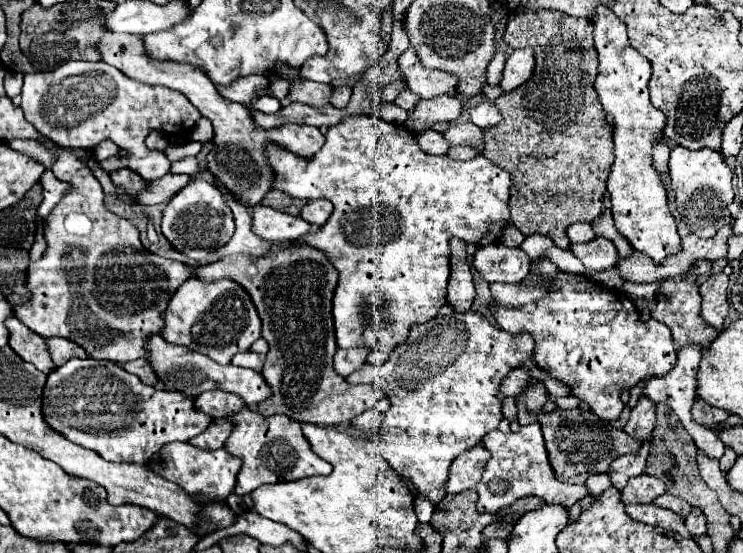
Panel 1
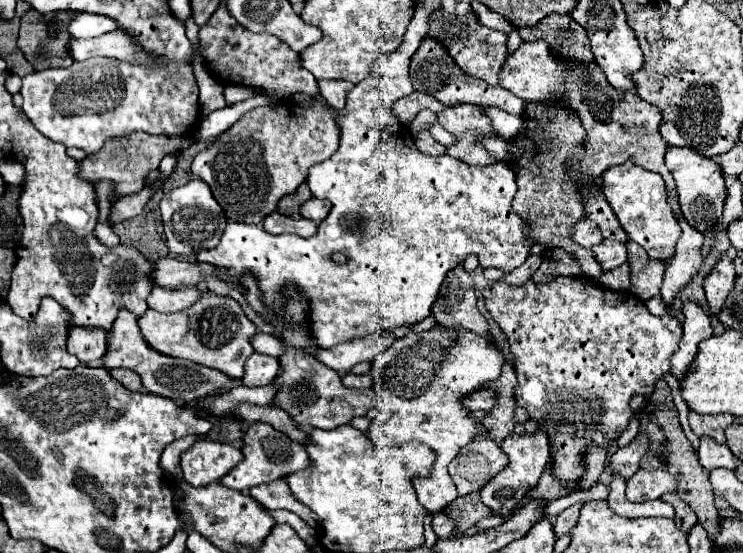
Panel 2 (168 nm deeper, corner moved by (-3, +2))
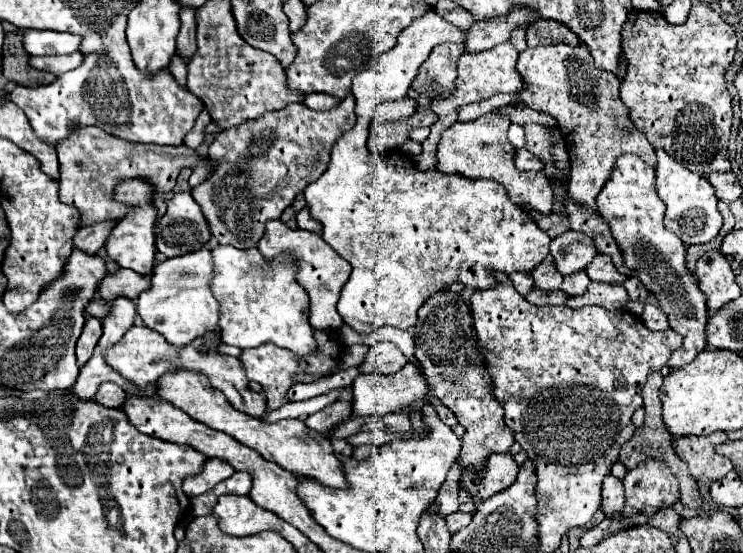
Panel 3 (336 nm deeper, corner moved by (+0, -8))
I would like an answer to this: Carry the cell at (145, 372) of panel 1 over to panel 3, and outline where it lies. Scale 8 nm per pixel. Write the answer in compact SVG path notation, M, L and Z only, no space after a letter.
M103 382L95 394L95 400L103 406L111 406L111 408L121 408L127 400L127 394L113 382Z

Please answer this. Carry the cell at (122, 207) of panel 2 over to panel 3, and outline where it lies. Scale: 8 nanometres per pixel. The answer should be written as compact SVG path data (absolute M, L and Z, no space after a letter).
M111 220L111 222L97 222L97 224L91 224L91 226L83 226L79 232L77 232L77 238L73 238L75 242L75 248L81 248L89 254L95 254L109 238L111 230L117 226L119 220Z

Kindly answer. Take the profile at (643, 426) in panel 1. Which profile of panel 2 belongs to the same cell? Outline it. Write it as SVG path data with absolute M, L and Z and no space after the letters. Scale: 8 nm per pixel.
M638 434L628 448L620 448L616 454L610 456L612 474L618 474L624 480L630 480L636 474L640 458L644 456L646 448L648 448L648 438L644 434Z

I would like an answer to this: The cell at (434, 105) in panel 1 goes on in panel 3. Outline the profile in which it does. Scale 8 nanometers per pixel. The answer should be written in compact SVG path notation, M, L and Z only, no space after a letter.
M495 112L479 116L471 122L455 122L441 134L437 146L437 166L441 172L457 172L467 178L485 178L497 180L507 188L509 198L513 204L521 206L523 210L539 210L549 214L553 210L553 190L549 180L541 172L519 172L513 166L513 152L515 148L507 142L507 118Z

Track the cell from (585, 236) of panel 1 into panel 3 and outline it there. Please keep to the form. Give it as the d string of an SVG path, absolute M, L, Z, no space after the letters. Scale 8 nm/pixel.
M567 230L565 234L551 240L551 254L557 270L563 276L569 276L577 270L587 268L587 264L597 256L597 250L589 236Z

